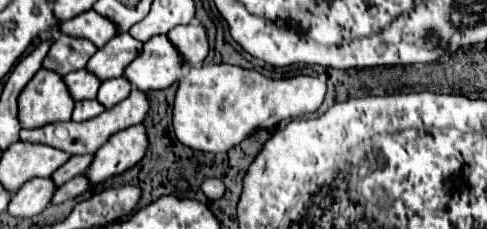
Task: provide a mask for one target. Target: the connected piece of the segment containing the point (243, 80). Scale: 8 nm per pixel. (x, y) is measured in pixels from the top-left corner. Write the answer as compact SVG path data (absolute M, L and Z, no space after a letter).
M227 64L193 66L179 80L173 102L173 128L183 146L201 152L227 152L255 130L273 128L283 120L317 112L325 98L325 80L295 76L271 80L253 70Z

